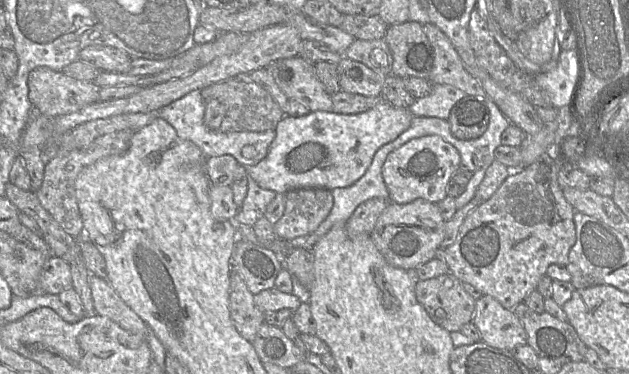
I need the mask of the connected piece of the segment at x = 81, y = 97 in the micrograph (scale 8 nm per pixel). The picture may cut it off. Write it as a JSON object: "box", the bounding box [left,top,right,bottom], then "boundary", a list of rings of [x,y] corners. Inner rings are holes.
{"box":[28,66,100,118],"boundary":[[[40,66],[28,75],[28,98],[32,108],[54,118],[76,112],[99,101],[100,88],[91,81],[81,81]]]}

